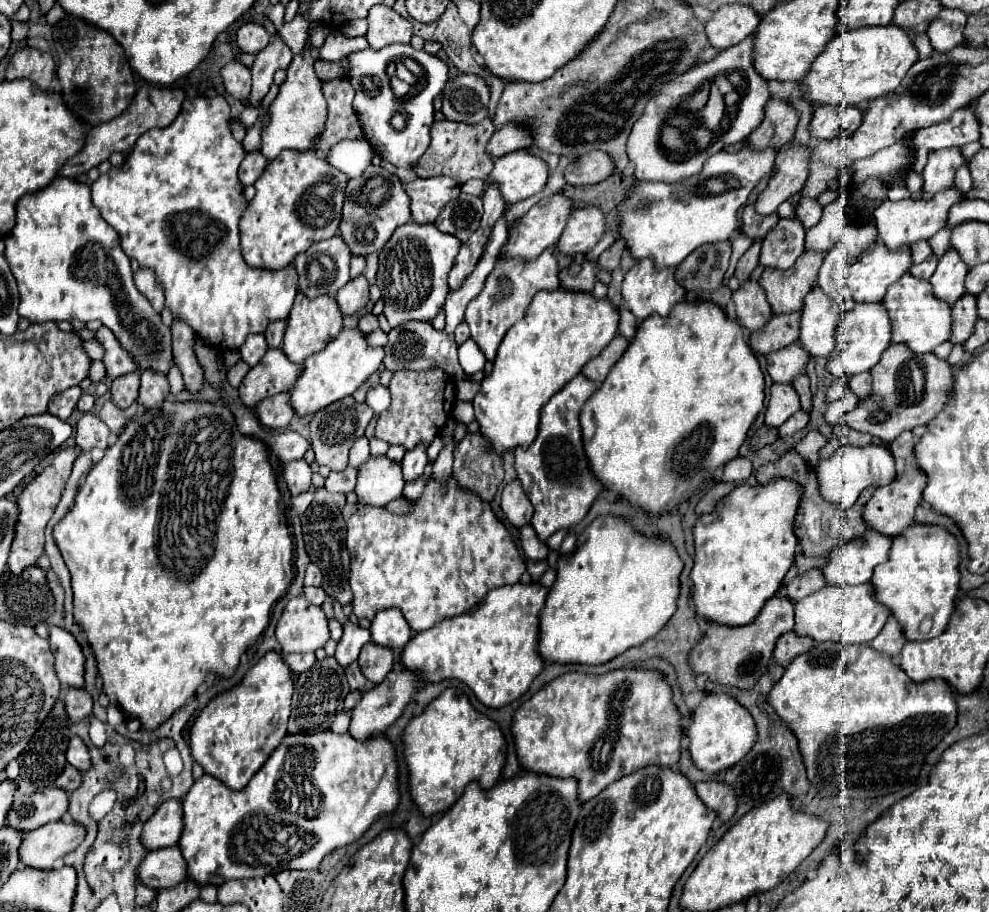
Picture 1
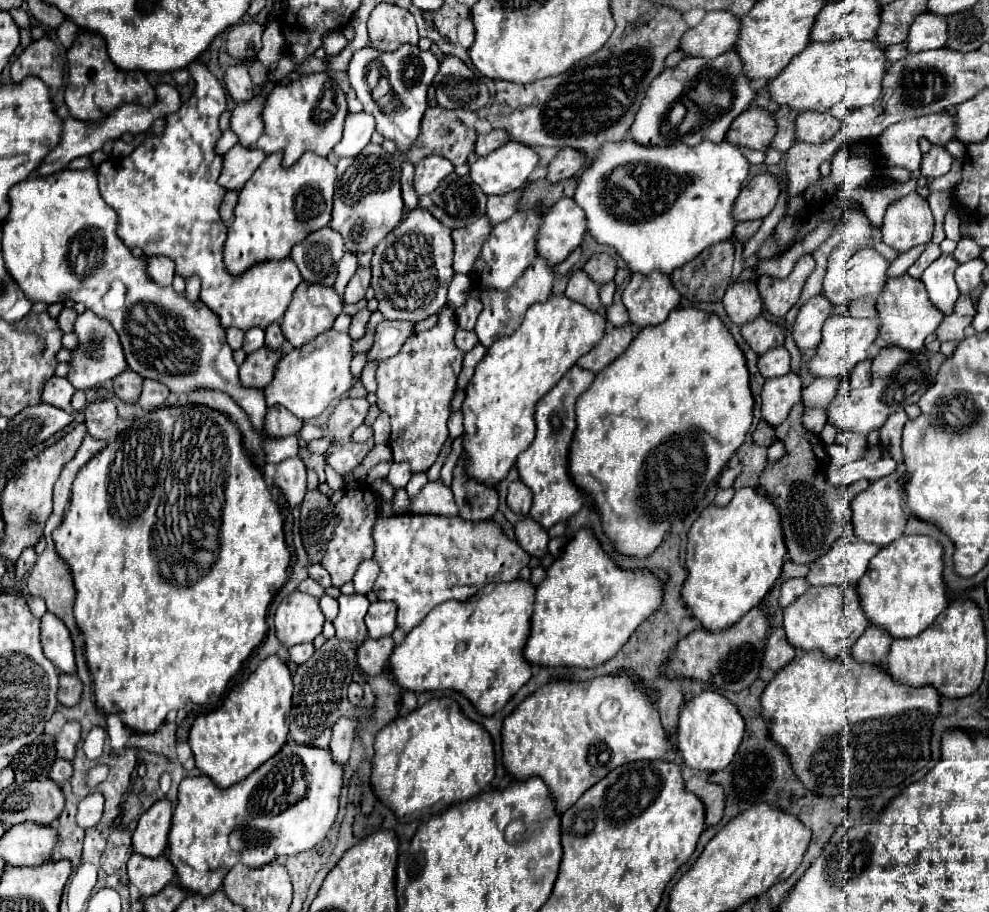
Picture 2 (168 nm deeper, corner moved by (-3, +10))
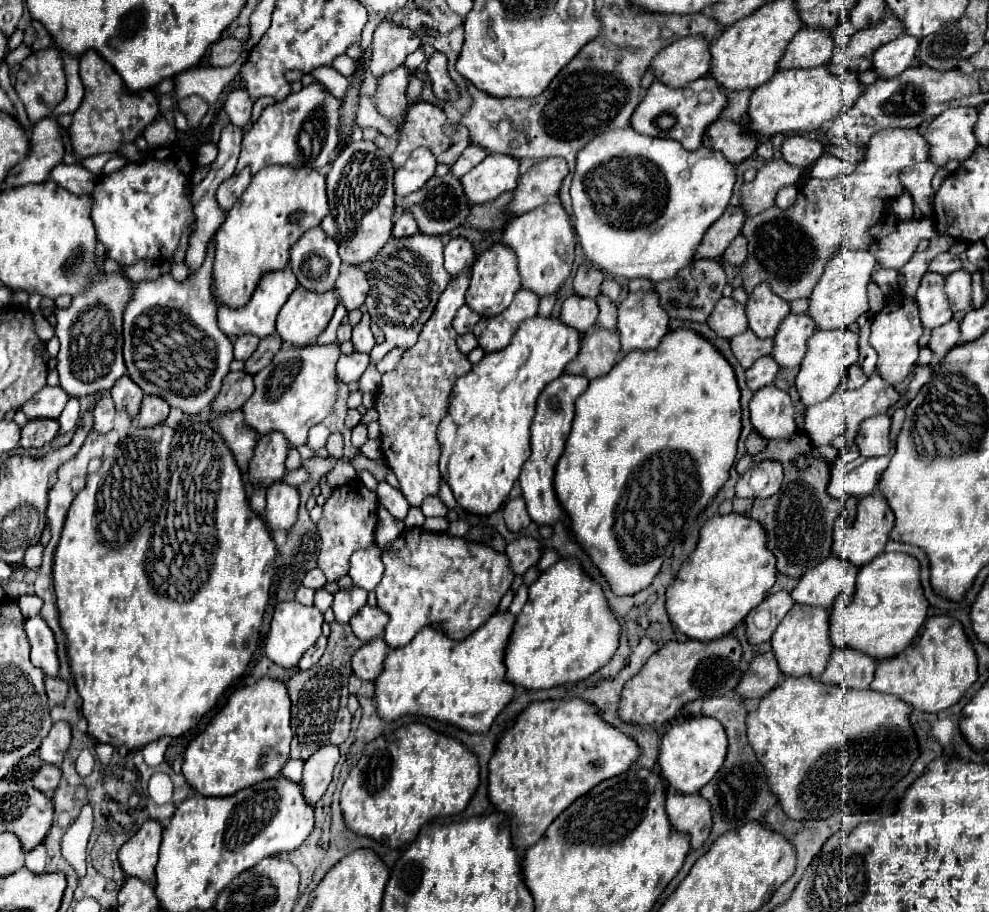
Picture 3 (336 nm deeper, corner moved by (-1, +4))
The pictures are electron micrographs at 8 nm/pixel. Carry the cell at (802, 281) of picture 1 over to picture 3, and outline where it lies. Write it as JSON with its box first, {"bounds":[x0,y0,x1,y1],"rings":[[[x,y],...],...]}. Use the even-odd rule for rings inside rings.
{"bounds":[746,284,790,338],"rings":[[[768,284],[756,286],[746,302],[746,318],[748,328],[758,338],[772,338],[776,334],[778,324],[790,314],[790,306],[786,300],[776,300],[776,294],[768,288]]]}

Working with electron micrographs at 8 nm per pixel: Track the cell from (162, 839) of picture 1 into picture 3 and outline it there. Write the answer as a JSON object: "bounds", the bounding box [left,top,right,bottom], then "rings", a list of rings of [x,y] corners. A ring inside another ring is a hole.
{"bounds":[118,820,162,882],"rings":[[[146,820],[142,828],[118,850],[118,860],[126,876],[154,882],[154,868],[162,840],[162,826],[156,820]]]}

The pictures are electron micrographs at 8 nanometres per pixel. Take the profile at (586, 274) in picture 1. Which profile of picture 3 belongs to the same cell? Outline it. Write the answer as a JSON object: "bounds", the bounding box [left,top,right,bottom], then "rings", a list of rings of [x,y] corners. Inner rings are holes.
{"bounds":[560,296,598,332],"rings":[[[570,296],[564,300],[562,304],[562,312],[560,312],[560,322],[568,324],[570,328],[576,328],[578,332],[586,332],[590,330],[598,320],[598,304],[596,300],[588,300],[588,298],[580,298],[580,296]]]}

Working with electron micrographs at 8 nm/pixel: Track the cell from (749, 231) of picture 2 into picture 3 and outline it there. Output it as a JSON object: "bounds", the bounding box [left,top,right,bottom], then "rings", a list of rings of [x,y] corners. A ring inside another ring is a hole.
{"bounds":[722,234,746,266],"rings":[[[738,234],[730,246],[726,248],[726,252],[722,254],[722,258],[732,264],[732,266],[742,266],[742,262],[746,260],[746,238],[742,234]]]}

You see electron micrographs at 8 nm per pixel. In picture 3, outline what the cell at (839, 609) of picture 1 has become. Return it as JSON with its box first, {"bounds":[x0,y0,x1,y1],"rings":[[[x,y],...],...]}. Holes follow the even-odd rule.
{"bounds":[772,604,832,678],"rings":[[[794,604],[786,618],[780,622],[776,632],[772,634],[772,654],[778,662],[778,668],[784,676],[810,676],[820,678],[828,664],[828,656],[832,654],[832,644],[828,636],[828,610],[824,608],[810,608]]]}

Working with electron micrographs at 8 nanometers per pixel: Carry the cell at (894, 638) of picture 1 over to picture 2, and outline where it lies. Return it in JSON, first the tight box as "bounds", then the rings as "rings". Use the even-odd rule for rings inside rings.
{"bounds":[852,626,894,664],"rings":[[[870,626],[852,646],[852,656],[858,662],[872,662],[882,664],[886,660],[886,654],[890,652],[890,644],[894,638],[882,630],[882,626]]]}

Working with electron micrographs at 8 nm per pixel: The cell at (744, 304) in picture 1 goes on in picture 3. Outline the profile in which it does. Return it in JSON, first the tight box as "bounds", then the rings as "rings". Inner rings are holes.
{"bounds":[706,298,748,338],"rings":[[[720,298],[716,302],[712,316],[708,316],[706,324],[722,338],[732,338],[736,334],[742,334],[748,328],[744,306],[738,304],[734,298]]]}

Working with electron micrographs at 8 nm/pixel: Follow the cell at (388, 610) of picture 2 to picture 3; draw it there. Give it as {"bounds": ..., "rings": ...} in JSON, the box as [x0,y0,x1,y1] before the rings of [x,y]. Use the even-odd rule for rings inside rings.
{"bounds":[350,606,388,642],"rings":[[[364,606],[350,620],[350,626],[352,626],[354,634],[362,642],[370,642],[374,638],[380,638],[384,634],[386,624],[388,624],[388,616],[378,606],[376,608]]]}

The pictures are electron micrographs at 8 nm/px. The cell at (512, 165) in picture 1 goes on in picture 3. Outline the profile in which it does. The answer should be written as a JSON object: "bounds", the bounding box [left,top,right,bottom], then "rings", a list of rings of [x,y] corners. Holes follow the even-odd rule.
{"bounds":[460,154,518,204],"rings":[[[488,154],[480,164],[466,172],[460,182],[472,204],[496,200],[502,192],[510,192],[518,184],[518,160],[512,156]]]}

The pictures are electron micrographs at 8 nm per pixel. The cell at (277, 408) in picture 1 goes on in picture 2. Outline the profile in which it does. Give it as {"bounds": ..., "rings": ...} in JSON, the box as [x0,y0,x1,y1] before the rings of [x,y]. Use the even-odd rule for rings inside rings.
{"bounds":[264,406,302,438],"rings":[[[270,406],[264,420],[264,428],[270,436],[280,438],[298,432],[302,428],[302,420],[294,418],[294,414],[290,414],[284,406]]]}

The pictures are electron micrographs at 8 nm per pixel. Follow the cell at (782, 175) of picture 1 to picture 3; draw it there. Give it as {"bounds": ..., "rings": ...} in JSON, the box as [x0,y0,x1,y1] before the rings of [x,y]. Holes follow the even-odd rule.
{"bounds":[696,206,746,260],"rings":[[[740,206],[728,208],[720,220],[716,220],[708,232],[704,232],[704,240],[700,242],[700,248],[696,250],[696,260],[698,258],[720,258],[728,244],[740,234],[742,224],[744,224],[746,214],[742,212]]]}

